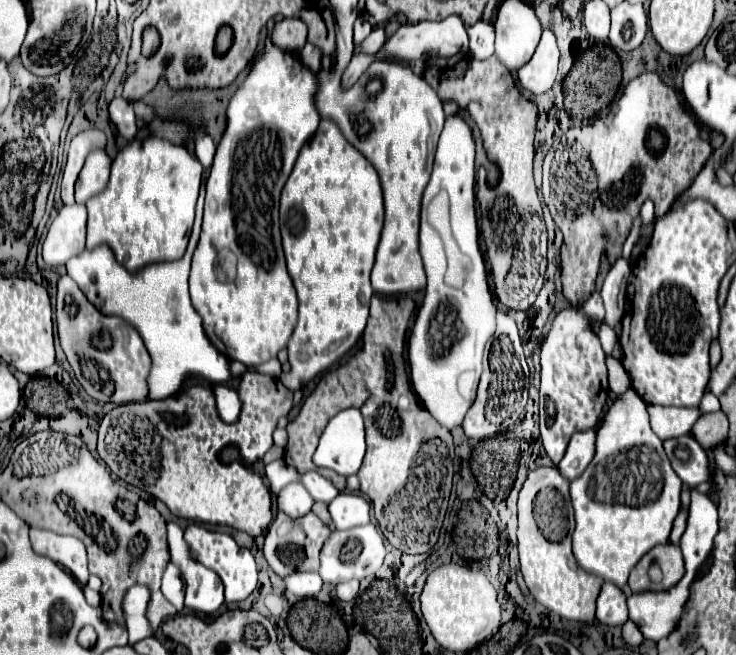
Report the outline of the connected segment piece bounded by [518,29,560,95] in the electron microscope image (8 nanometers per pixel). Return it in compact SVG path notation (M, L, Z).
M550 29L542 31L542 39L536 47L536 53L532 59L518 71L520 85L528 89L534 95L546 93L554 81L556 81L556 71L558 71L558 57L560 51L556 47L556 37Z

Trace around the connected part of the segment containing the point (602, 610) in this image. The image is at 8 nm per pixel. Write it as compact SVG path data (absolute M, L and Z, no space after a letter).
M604 583L596 603L596 619L604 625L624 625L628 621L626 595L612 583Z

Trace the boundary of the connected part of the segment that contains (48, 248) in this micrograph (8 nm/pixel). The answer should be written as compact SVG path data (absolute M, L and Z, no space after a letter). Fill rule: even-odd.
M72 205L62 207L58 217L52 221L46 241L44 241L44 261L46 265L64 265L70 257L84 251L86 239L86 207Z

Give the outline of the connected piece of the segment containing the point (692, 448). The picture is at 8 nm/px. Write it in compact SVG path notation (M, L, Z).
M692 435L666 439L664 451L666 451L676 475L686 485L698 487L698 491L702 493L708 493L711 490L712 483L704 482L710 473L708 471L708 455Z

